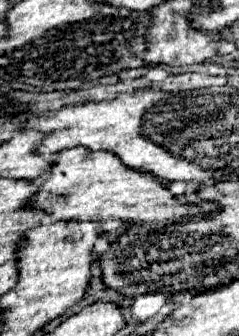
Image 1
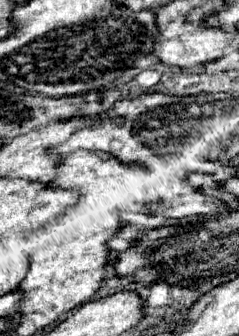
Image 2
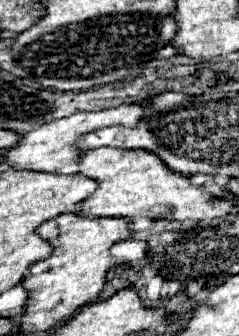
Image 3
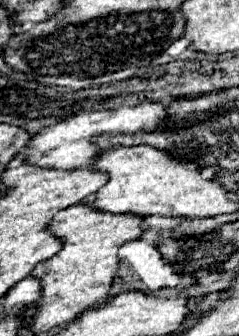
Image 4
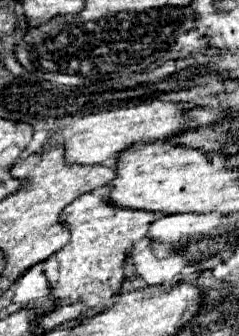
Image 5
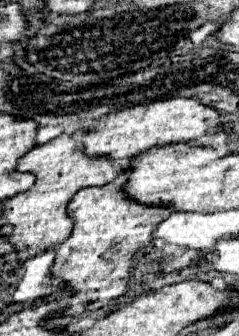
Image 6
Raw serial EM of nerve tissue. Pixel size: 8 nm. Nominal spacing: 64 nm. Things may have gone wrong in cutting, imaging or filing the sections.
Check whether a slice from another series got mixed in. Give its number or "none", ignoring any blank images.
none

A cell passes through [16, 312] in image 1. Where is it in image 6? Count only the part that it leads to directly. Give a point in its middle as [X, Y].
[108, 231]

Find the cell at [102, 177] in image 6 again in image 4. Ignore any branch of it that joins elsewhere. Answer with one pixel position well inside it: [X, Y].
[14, 230]

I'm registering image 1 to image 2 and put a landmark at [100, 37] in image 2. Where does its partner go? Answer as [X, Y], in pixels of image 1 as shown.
[106, 33]

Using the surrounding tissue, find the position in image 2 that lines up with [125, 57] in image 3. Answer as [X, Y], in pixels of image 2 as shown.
[119, 61]

